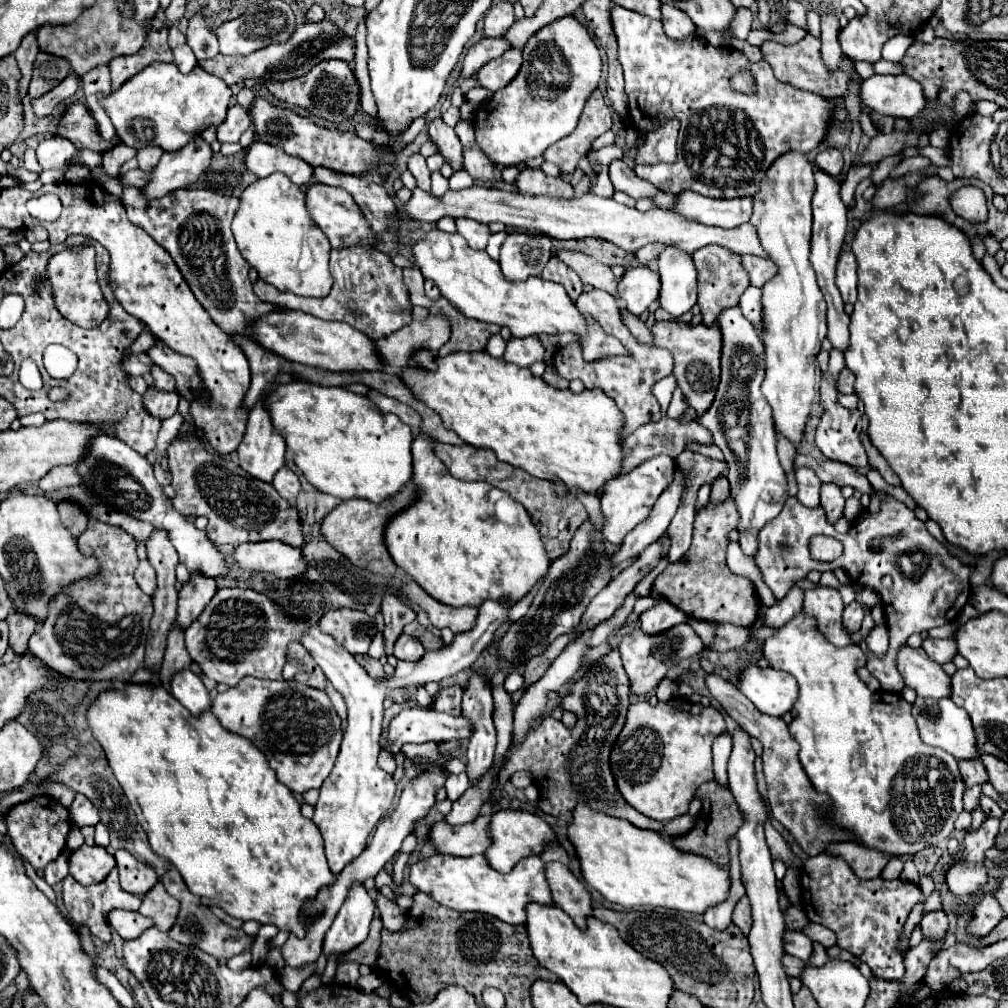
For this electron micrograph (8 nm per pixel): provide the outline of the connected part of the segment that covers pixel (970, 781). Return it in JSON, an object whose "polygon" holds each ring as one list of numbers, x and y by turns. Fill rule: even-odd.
{"polygon":[[959,761,959,769,961,769,961,775,963,775,963,781,965,781,967,789,973,787,973,785,989,783,987,769,981,761]]}

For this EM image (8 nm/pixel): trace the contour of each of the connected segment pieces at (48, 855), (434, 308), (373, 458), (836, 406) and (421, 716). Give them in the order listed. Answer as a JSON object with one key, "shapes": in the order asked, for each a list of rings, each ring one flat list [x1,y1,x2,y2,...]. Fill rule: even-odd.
{"shapes":[[[33,797,25,803,19,803,15,807,9,809,7,813,7,835,11,837,17,853,31,863,31,867,35,871,45,869,47,863,51,863,53,859,57,859,63,849,65,849,65,841,67,841,67,833,71,829,71,821,69,819,69,811,55,799,51,797]],[[439,297,437,301,433,301,431,305,427,305,427,309,431,313,449,317,449,321,453,325,453,333,451,333,449,341,439,349,439,357,445,357,445,355,457,353,457,351,467,351,467,349,485,351,489,337,499,333,499,329,501,329,497,325,489,325,489,323,483,323,483,321,473,321,473,319,465,317,445,297]],[[297,381,291,385,281,385,275,393,271,393,267,397,267,407,273,425,285,437,287,447,295,453,295,465,305,475,305,479,323,493,343,501,357,497,381,503,389,497,395,497,413,477,411,443,415,437,411,427,397,419,393,413,389,413,387,423,387,415,379,411,377,405,373,405,365,395,351,393,343,387,323,387,309,381]],[[821,381,821,405,823,405,823,417,821,423,817,427,817,447,821,449,821,453,831,459,831,461,839,461,839,463,847,463,851,467,867,467,867,457,865,457,865,449,861,449,861,441,859,441,859,431,861,431,861,413,859,411,849,411,845,409,839,399,837,399,837,391,831,383]],[[409,707,391,721,387,745,383,749,397,757,405,743,441,743,453,739,463,741,471,737,471,731,473,727,463,715,453,717,447,713,437,713,421,707]]]}

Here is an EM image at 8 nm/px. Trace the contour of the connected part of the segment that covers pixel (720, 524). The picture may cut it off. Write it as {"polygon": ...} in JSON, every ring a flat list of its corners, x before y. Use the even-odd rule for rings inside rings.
{"polygon":[[727,499,721,505,709,503,707,509,699,511,695,515,695,531,693,531,693,543,687,553,687,561,677,561,677,565,667,565,667,569,657,577,655,589,661,593,669,603,685,611,693,619,701,621,711,621,711,623,731,623,731,625,741,625,741,627,751,627,753,621,757,619,757,609,759,609,759,597,755,595,755,587,747,577,739,577,729,571,725,563,725,549,729,545,729,531,737,527,737,509,733,509,733,499]]}

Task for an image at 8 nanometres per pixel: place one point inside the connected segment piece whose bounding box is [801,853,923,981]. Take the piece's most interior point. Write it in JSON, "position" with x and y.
{"position":[867,915]}

